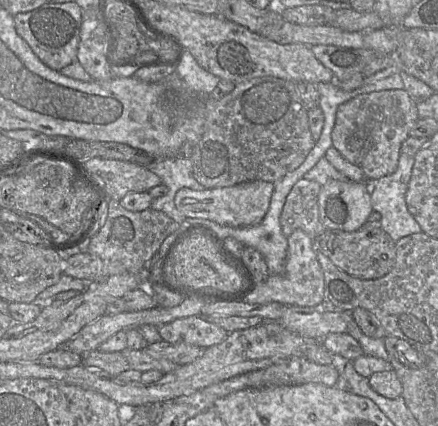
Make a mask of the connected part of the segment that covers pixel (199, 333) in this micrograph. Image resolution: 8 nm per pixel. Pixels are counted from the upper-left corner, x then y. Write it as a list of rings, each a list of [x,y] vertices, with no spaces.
[[[199,316],[176,319],[157,327],[162,341],[169,343],[186,343],[208,348],[221,343],[228,332]]]

